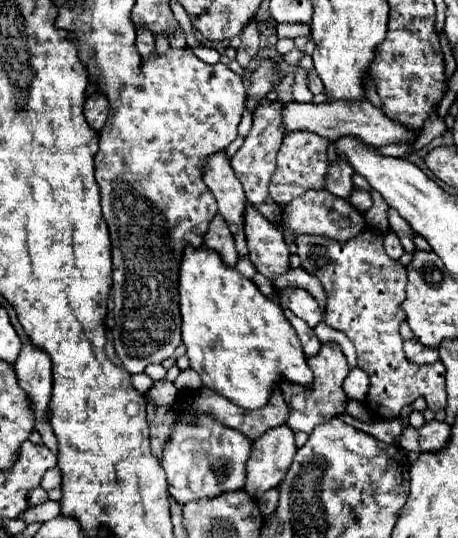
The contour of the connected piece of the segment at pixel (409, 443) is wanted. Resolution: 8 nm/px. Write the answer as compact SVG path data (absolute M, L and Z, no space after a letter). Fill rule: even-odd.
M404 427L402 429L402 435L400 435L400 445L406 449L406 451L414 451L414 453L418 453L420 449L420 445L418 445L418 429L414 429L414 427Z

